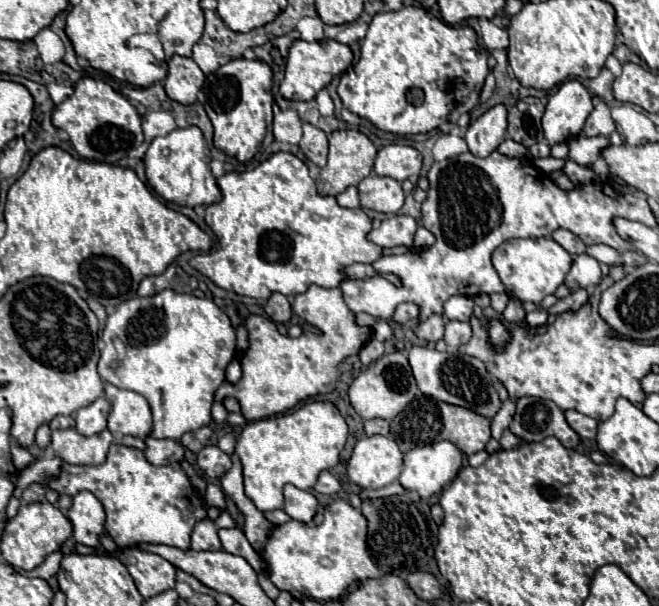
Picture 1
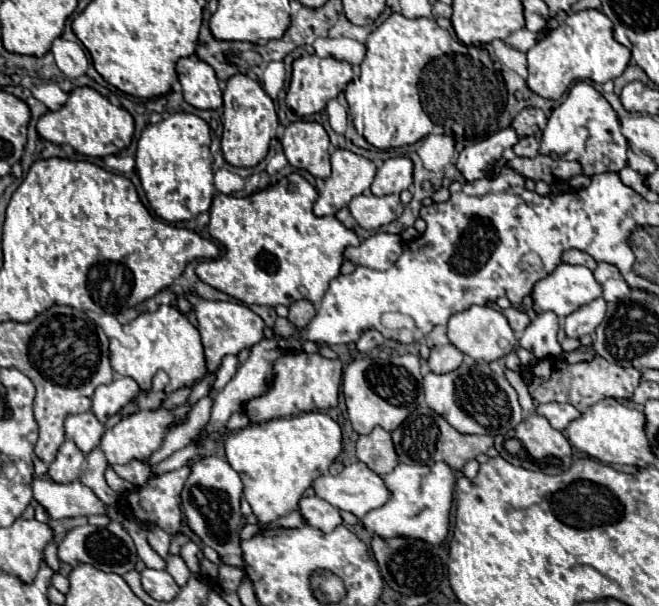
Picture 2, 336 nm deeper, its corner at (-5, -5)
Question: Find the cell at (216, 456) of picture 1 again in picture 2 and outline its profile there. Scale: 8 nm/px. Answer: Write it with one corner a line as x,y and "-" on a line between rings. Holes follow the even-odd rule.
201,457
191,467
191,475
183,487
181,499
183,499
183,515
187,525
193,533
201,537
205,545
211,545
219,555
223,563
239,565
243,567
243,553
239,547
239,529
243,525
239,499
241,499
243,483
237,471
221,457

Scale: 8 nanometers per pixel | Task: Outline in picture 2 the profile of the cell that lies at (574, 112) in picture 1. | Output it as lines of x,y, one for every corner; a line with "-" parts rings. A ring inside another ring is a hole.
577,81
567,99
553,109
541,137
541,155
557,155
563,159
579,159
583,173
619,173
627,165
627,139
619,129
619,119
605,97
585,81

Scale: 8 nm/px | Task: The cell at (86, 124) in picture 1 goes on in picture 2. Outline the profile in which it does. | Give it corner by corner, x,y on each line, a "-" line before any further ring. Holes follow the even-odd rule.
77,87
69,93
67,103
59,111
47,111
37,121
37,131
43,139
57,145
71,145
77,153
87,157
107,157
129,147
133,139
133,117
123,107
113,105
93,87

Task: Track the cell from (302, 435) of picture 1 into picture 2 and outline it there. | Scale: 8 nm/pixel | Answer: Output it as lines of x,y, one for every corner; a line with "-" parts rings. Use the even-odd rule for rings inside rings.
321,411
271,419
229,435
225,453
227,461
241,477
243,497
249,501
257,525
263,529
295,511
305,489
317,477
327,473
335,457
341,453
341,427

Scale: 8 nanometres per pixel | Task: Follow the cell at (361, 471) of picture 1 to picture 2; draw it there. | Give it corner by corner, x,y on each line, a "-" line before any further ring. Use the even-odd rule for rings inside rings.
355,461
355,463
347,465
339,475
323,475
323,477
317,477
313,481
313,487
315,487
317,497
325,499
327,503
331,503
337,509
351,511
359,519
363,515
367,515
371,509
377,509
379,505
385,505
391,499
391,489
383,481
383,477
377,475
373,469
369,469
361,461

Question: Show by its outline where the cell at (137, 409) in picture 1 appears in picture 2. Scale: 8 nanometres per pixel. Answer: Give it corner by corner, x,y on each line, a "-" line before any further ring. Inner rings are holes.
119,377
109,385
99,385
93,395
93,413
105,425
107,419
119,413
127,403
135,401
139,385
131,377

